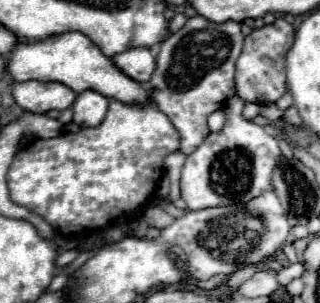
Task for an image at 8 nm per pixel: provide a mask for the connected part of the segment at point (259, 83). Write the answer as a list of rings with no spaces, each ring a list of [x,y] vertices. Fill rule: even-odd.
[[[278,17],[272,25],[254,29],[236,61],[236,95],[246,103],[270,103],[278,101],[286,91],[286,51],[294,43],[294,27]]]

